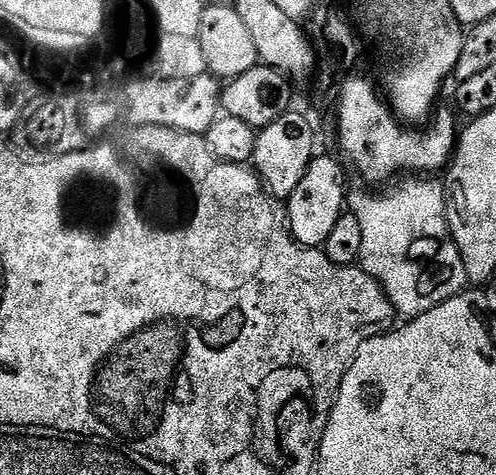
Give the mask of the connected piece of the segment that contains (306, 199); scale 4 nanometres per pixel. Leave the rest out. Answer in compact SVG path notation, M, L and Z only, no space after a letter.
M315 155L304 178L300 178L300 186L292 190L285 205L290 235L297 244L302 244L306 248L322 248L325 245L328 233L336 227L336 222L340 222L348 204L345 171L347 172L347 169L341 159L333 160L330 156Z

